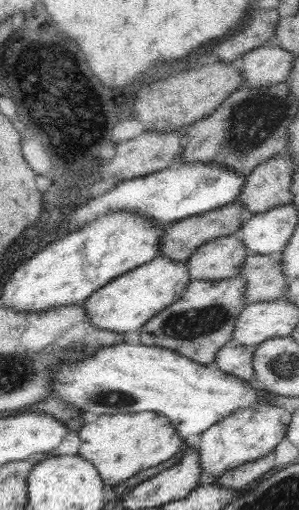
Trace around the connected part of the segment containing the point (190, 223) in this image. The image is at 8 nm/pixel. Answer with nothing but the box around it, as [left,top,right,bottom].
[160,201,247,263]

